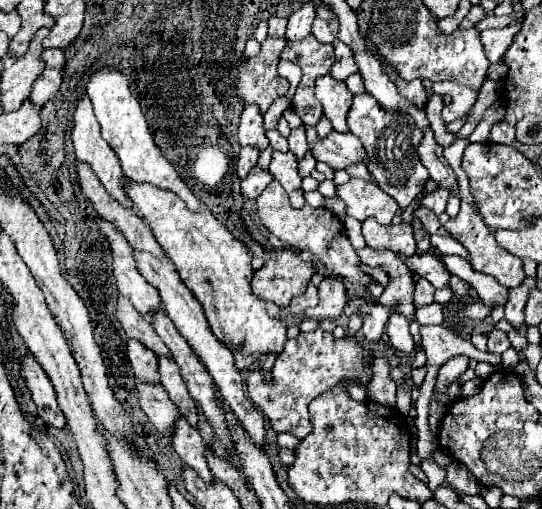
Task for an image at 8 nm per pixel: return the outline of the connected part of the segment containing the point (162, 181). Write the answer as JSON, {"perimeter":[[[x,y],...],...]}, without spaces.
{"perimeter":[[[104,66],[104,68],[96,70],[90,76],[88,84],[86,84],[86,92],[88,92],[90,100],[92,100],[96,120],[100,122],[102,138],[116,152],[116,156],[120,160],[120,166],[122,166],[126,178],[130,178],[132,182],[148,182],[148,184],[154,184],[158,188],[172,190],[174,194],[178,194],[188,204],[188,208],[192,212],[200,212],[200,210],[206,208],[190,192],[190,188],[184,184],[184,180],[176,174],[176,170],[172,168],[172,164],[162,156],[162,152],[154,144],[152,134],[150,134],[150,128],[148,128],[146,120],[144,120],[142,110],[140,110],[140,104],[132,96],[132,92],[128,88],[128,80],[126,80],[126,76],[122,72],[118,72],[112,66]]]}

